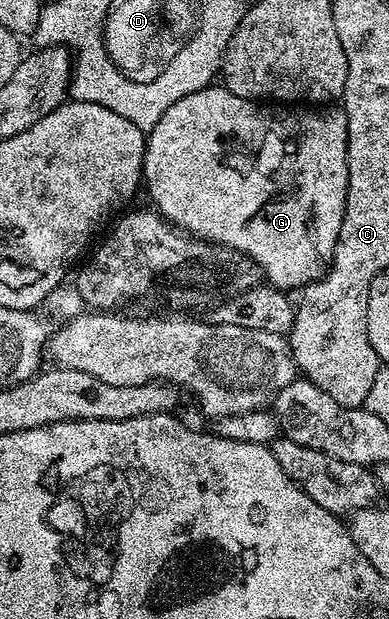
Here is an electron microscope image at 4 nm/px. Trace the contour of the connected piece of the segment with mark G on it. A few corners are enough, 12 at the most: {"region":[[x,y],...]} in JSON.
{"region":[[224,84],[145,138],[165,220],[324,277],[347,203],[341,107]]}

